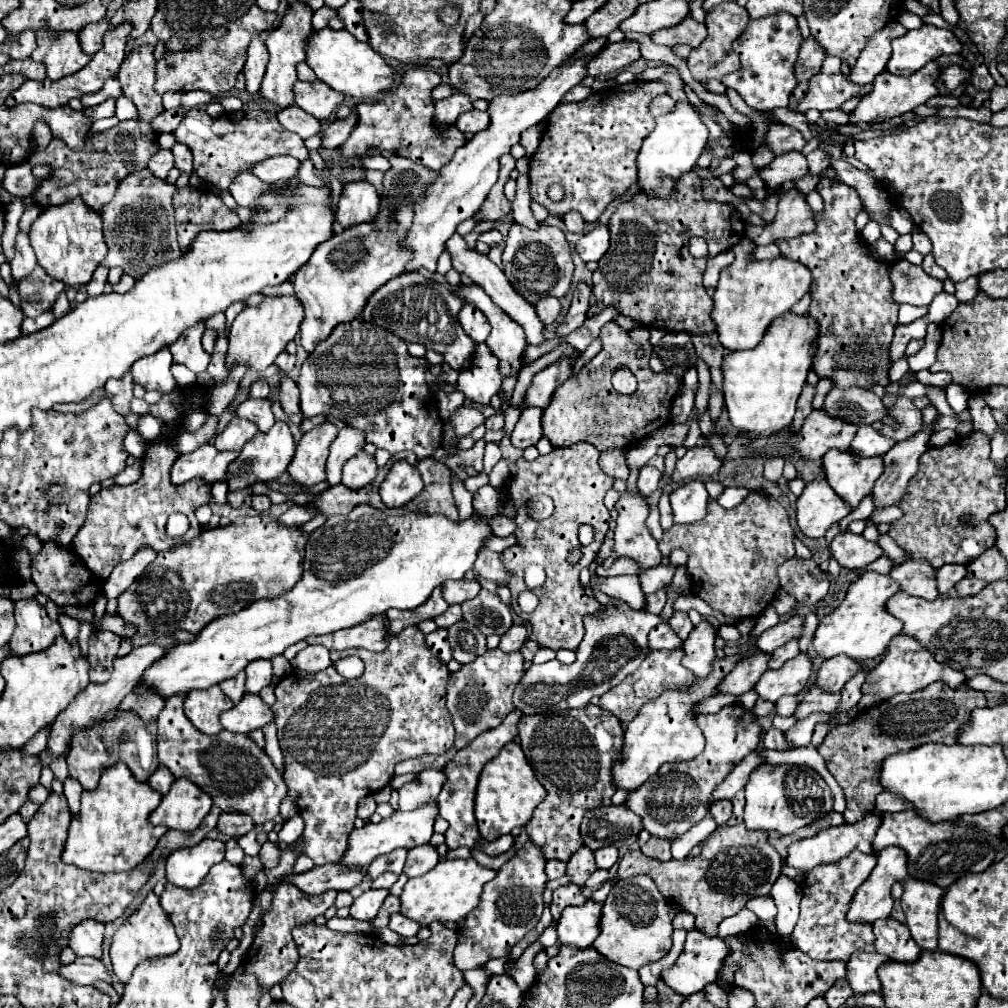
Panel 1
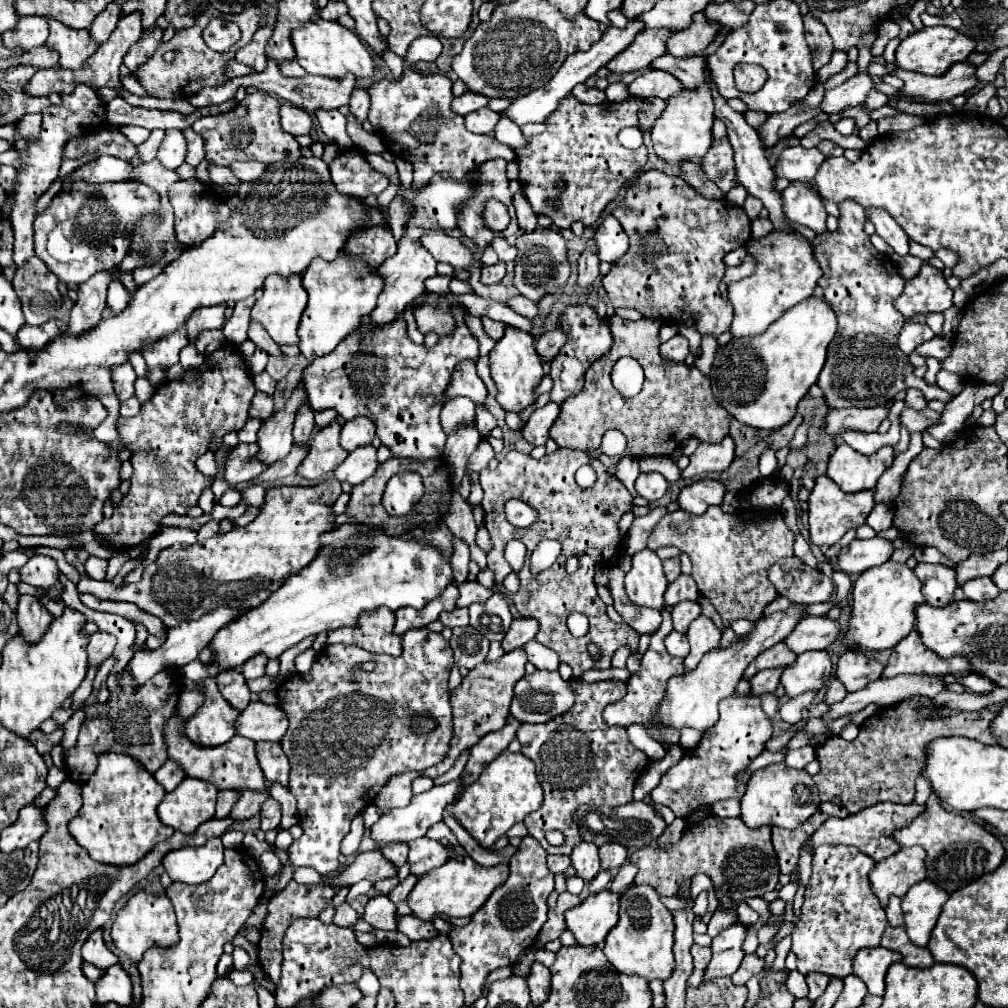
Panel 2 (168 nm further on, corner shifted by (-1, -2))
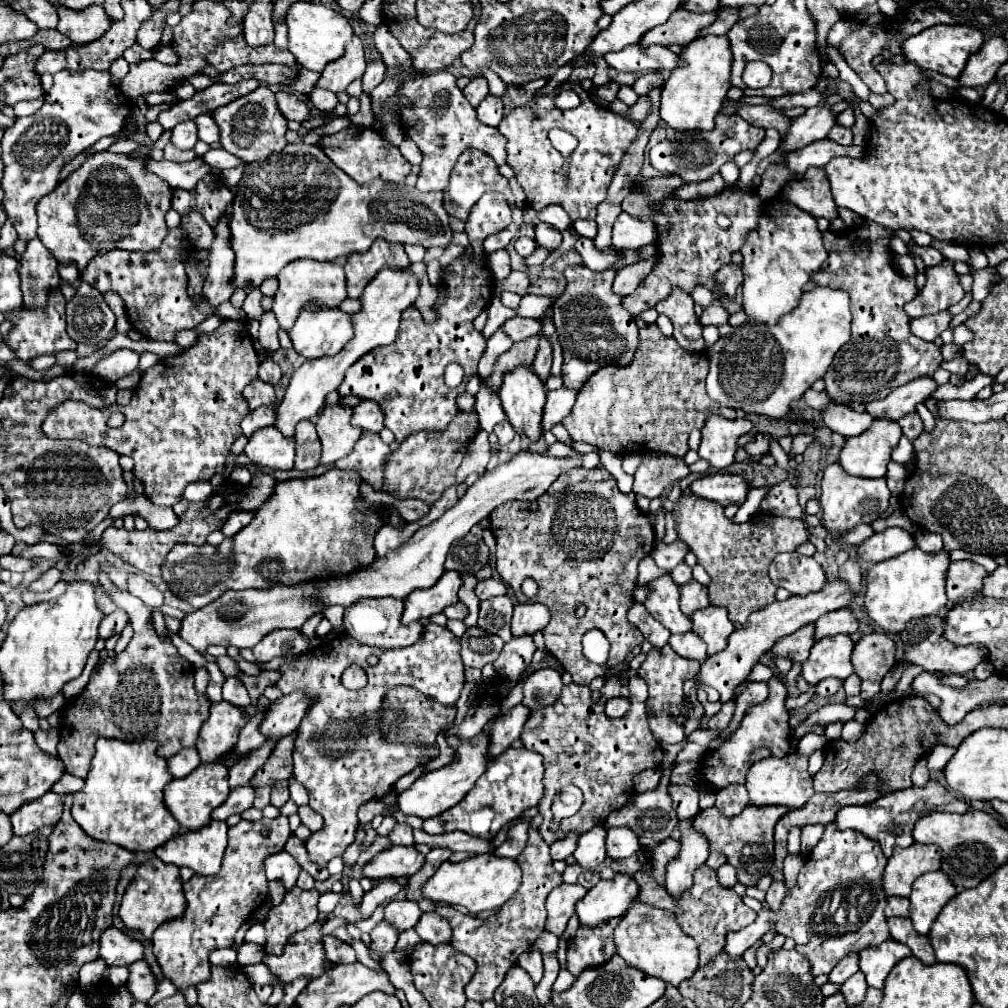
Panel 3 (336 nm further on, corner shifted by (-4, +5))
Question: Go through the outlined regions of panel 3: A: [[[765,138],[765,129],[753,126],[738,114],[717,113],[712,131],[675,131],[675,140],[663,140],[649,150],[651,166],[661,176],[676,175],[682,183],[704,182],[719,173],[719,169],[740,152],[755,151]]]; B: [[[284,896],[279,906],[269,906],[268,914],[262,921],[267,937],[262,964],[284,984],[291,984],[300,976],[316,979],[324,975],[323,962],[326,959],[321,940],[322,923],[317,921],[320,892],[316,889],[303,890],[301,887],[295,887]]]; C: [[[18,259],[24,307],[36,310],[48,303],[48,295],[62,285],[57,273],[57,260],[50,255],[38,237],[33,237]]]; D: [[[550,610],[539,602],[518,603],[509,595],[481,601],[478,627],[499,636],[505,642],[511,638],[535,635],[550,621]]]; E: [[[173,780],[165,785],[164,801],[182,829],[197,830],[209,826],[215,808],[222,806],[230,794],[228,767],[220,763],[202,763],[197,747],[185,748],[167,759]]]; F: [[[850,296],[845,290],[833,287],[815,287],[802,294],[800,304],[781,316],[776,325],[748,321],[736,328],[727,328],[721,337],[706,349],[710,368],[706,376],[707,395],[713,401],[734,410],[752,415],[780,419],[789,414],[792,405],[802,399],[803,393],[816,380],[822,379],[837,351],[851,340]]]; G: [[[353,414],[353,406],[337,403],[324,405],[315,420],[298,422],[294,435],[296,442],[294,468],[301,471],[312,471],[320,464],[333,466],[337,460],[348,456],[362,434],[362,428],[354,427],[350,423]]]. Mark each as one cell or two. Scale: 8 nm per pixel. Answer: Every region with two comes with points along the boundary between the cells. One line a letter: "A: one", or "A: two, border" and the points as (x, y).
A: one
B: two, border (316, 921), (297, 931), (284, 945), (283, 950), (279, 954), (265, 953)
C: one
D: two, border (515, 602), (510, 620), (510, 632), (513, 636)
E: two, border (201, 763), (183, 777), (174, 779)
F: one
G: two, border (315, 420), (315, 431), (321, 444), (320, 463)

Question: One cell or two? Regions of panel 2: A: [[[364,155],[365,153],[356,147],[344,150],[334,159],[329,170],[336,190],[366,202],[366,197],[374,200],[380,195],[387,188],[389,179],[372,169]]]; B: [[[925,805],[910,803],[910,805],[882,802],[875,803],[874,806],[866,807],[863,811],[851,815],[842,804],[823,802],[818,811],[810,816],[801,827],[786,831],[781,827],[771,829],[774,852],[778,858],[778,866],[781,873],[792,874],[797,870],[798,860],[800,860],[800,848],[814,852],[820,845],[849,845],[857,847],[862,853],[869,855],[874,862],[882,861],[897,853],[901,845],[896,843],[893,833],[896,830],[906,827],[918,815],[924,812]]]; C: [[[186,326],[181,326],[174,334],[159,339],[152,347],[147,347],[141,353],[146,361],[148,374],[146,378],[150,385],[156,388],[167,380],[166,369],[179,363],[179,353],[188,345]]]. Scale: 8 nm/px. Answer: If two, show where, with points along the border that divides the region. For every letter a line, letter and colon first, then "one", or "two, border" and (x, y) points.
A: one
B: two, border (849, 814), (842, 817), (834, 816), (828, 818), (805, 842), (804, 847)
C: one

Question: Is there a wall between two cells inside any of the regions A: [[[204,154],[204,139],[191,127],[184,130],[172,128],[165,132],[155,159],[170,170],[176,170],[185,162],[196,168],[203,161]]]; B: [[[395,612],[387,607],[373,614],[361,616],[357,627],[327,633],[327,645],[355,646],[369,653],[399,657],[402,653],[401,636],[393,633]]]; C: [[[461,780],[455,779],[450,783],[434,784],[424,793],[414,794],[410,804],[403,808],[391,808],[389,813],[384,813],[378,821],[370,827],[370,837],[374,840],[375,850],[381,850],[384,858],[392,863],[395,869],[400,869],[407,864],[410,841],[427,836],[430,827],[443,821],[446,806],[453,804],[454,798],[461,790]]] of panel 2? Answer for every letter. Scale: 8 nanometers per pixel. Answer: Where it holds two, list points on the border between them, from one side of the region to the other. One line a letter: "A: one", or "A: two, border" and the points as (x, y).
A: two, border (183, 130), (185, 146), (185, 161)
B: one
C: two, border (407, 844), (405, 842), (388, 842), (380, 849)

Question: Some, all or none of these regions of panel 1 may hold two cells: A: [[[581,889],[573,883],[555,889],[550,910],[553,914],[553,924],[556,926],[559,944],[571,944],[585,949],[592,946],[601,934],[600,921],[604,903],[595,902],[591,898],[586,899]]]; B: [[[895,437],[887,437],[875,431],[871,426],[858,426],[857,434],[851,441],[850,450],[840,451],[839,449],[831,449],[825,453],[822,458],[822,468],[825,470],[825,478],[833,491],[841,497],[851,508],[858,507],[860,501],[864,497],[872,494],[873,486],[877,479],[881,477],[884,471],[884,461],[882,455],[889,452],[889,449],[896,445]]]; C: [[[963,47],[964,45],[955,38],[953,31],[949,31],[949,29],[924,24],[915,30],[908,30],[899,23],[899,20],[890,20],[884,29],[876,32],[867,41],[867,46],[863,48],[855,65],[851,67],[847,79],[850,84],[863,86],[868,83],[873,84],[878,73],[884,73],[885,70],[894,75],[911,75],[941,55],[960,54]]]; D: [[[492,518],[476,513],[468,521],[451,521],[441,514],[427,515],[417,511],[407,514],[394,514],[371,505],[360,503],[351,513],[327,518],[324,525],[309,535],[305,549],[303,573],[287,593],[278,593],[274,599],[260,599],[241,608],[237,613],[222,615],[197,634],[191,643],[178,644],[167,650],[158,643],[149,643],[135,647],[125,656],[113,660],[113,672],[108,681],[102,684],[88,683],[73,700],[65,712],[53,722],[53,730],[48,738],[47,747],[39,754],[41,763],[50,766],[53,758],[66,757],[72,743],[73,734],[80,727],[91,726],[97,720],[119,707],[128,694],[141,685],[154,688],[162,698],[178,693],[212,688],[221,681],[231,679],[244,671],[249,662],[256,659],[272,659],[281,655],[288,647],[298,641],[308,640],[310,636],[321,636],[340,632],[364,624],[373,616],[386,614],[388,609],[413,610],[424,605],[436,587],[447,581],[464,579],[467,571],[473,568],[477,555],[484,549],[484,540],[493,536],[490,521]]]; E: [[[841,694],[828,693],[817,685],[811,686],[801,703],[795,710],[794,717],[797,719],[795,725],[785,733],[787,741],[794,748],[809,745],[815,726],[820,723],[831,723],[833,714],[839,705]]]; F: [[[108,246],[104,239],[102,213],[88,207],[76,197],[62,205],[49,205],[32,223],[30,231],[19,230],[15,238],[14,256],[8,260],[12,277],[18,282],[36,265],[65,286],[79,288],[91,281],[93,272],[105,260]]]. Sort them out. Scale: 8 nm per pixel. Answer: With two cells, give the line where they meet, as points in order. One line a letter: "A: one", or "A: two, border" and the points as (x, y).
A: two, border (586, 899), (582, 904), (567, 906), (560, 913), (555, 925)
B: two, border (850, 450), (860, 456), (881, 456)
C: two, border (908, 30), (891, 42), (891, 53), (885, 65), (886, 69)
D: two, border (168, 650), (156, 663), (151, 664), (143, 672), (142, 684)
E: two, border (832, 714), (815, 711), (797, 720)
F: two, border (28, 233), (29, 244), (38, 264)

